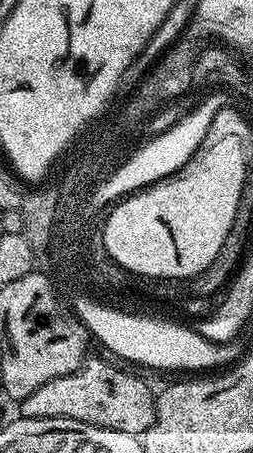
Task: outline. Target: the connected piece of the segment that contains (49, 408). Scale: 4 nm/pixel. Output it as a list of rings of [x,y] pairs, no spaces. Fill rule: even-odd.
[[[87,360],[72,375],[60,375],[60,379],[52,379],[36,387],[32,395],[17,402],[17,412],[28,419],[76,419],[92,427],[141,435],[154,422],[156,393],[136,374],[118,365]]]

